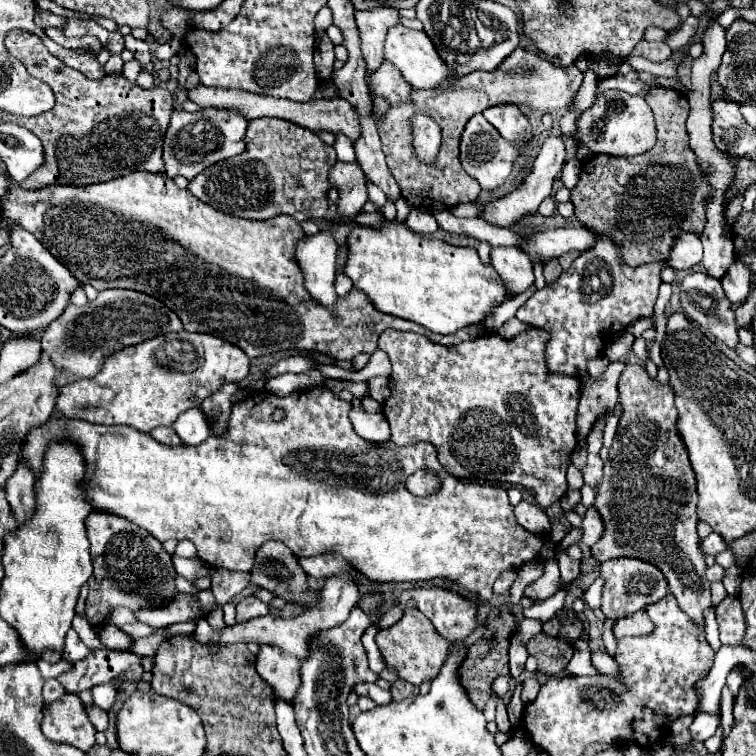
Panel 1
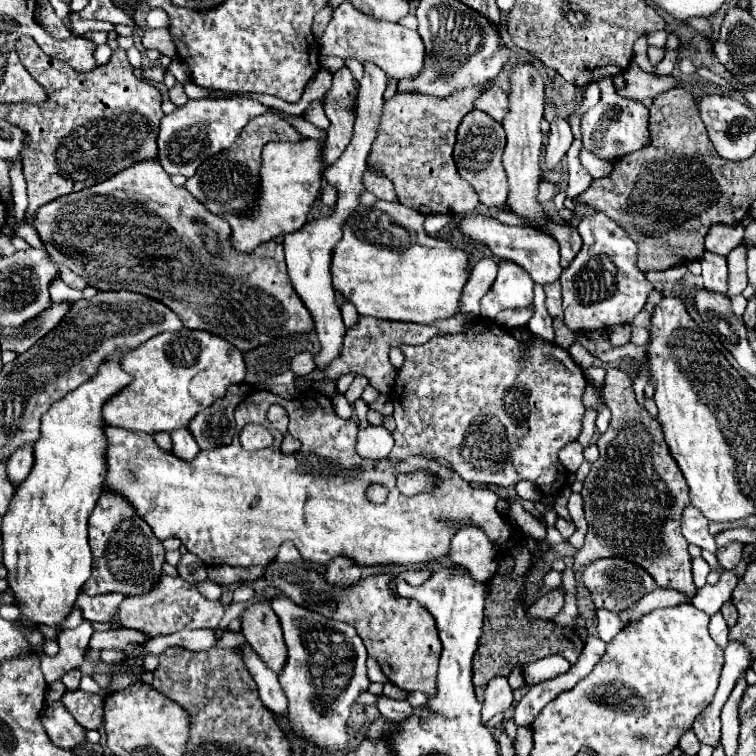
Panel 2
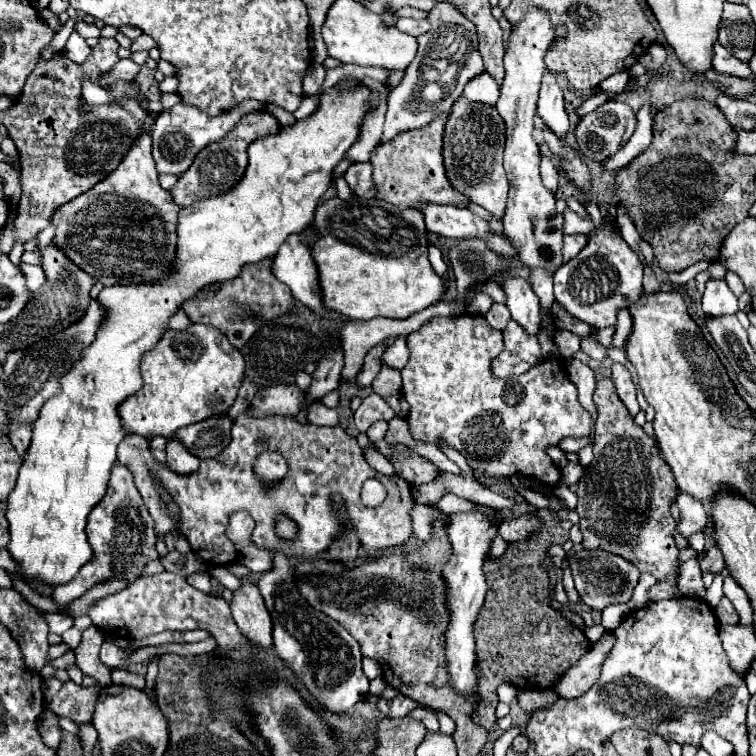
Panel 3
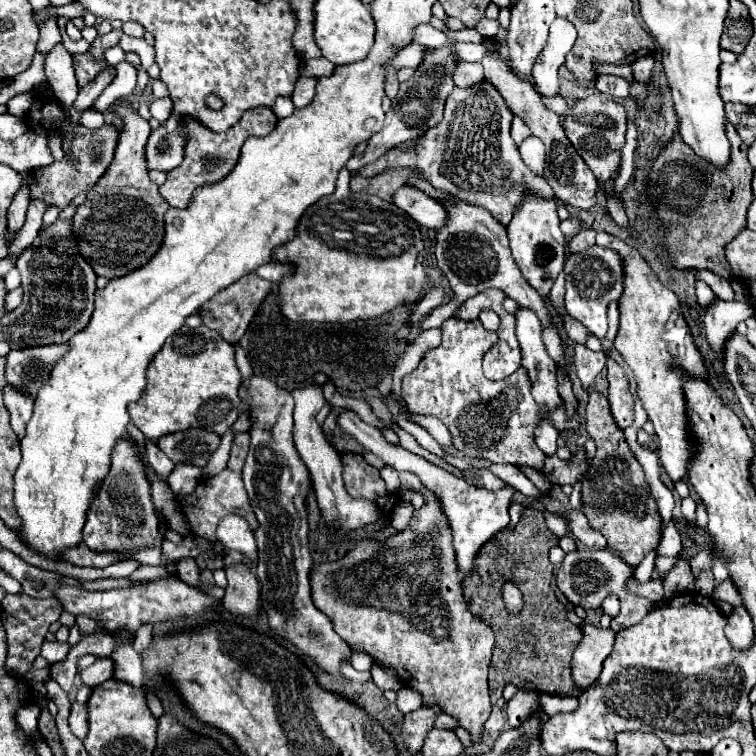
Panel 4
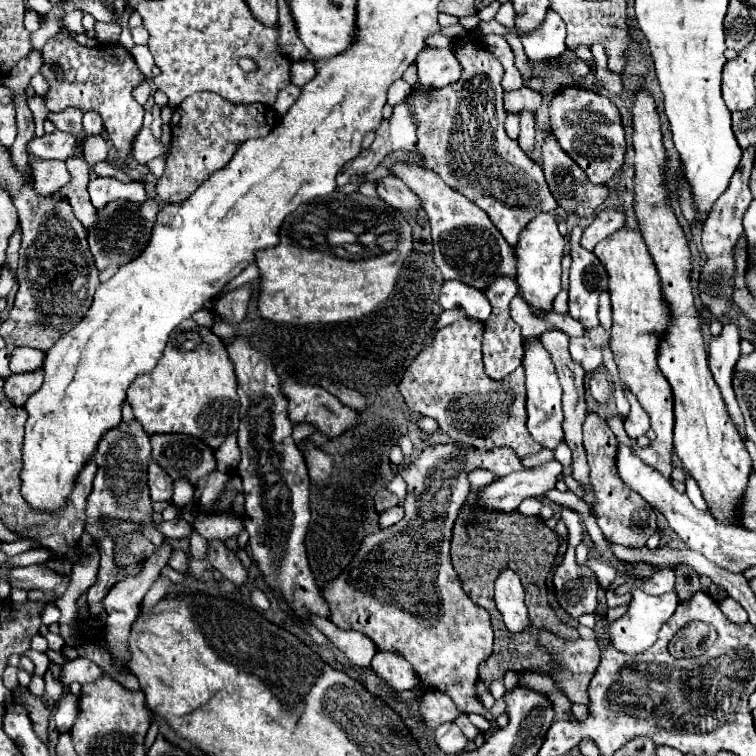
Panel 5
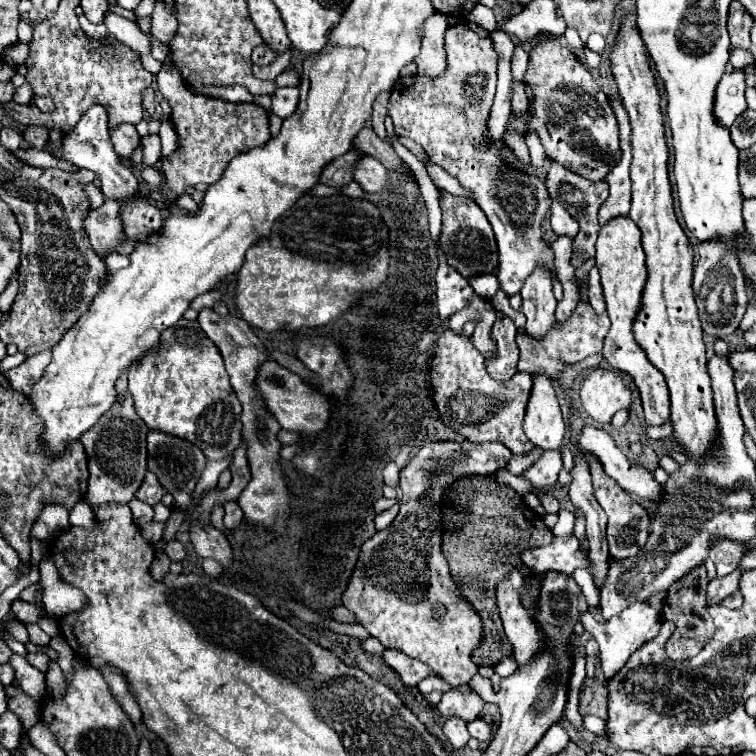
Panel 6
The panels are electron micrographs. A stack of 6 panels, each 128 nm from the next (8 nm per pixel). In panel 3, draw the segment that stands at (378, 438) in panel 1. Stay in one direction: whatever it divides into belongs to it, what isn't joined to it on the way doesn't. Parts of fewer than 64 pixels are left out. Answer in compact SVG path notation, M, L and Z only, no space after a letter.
M368 444L368 448L364 448L362 454L364 454L366 462L368 462L374 470L378 470L380 474L394 474L392 464L390 464L386 458L382 458L380 452L376 452L376 446L374 446L374 444Z

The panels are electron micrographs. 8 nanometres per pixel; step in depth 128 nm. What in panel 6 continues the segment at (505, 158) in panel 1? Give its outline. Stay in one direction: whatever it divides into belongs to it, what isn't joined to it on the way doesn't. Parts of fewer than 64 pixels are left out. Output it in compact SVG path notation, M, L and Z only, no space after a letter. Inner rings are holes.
M472 22L450 26L446 30L446 54L448 70L444 76L408 76L394 84L388 114L396 124L398 135L422 144L428 158L442 166L450 176L458 178L462 188L468 190L474 196L474 202L484 210L498 242L500 290L512 296L520 292L536 264L548 264L554 272L554 254L540 244L540 224L548 214L552 200L546 184L538 176L516 170L502 158L502 140L490 142L484 138L486 120L496 94L498 66L490 32ZM498 310L490 334L494 342L494 352L490 358L486 358L486 370L494 380L508 380L516 372L516 360L520 360L516 334L518 328L514 326L514 322Z

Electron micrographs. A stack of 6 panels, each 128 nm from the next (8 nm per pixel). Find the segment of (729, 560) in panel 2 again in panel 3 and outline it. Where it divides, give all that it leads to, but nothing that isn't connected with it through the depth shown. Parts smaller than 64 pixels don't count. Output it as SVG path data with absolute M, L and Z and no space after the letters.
M710 546L706 550L706 556L700 556L700 566L702 566L704 572L714 572L714 574L722 572L726 564L724 564L724 558L722 558L720 548L718 546Z

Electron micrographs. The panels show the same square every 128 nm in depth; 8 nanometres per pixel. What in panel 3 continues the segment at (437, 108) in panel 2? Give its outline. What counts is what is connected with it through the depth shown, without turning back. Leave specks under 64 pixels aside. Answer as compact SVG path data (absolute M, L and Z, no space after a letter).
M448 112L438 114L430 124L400 132L390 142L376 146L372 152L370 164L374 166L374 182L378 188L378 198L392 202L396 208L416 208L420 204L450 204L466 208L470 206L468 196L456 192L452 184L448 184L444 156L442 156L442 138L444 138L444 122L448 122Z

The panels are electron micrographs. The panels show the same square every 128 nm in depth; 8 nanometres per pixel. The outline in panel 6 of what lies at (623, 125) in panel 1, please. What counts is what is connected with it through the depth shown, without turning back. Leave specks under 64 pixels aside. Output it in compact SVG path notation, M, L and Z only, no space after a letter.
M540 40L530 52L524 80L534 90L534 112L528 112L524 118L512 114L506 130L536 130L548 158L592 182L604 180L620 162L620 130L616 128L608 96L594 82L586 66L558 40Z

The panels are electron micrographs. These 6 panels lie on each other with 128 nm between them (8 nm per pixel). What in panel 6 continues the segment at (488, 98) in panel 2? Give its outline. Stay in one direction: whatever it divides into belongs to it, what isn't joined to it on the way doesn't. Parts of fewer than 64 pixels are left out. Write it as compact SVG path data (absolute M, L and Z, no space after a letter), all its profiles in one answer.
M436 12L434 16L428 18L424 24L424 36L422 36L422 46L420 54L416 56L418 64L418 74L420 76L442 76L446 68L446 52L444 52L444 32L446 32L446 16Z

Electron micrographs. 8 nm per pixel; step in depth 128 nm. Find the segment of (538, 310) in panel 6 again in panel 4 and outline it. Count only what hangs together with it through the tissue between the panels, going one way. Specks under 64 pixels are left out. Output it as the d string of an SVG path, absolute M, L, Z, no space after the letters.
M524 186L522 198L514 208L514 216L508 224L508 240L512 248L512 256L522 272L522 276L536 288L540 294L548 296L556 276L562 272L566 260L566 238L560 232L560 218L558 206L552 198L538 196L534 190Z

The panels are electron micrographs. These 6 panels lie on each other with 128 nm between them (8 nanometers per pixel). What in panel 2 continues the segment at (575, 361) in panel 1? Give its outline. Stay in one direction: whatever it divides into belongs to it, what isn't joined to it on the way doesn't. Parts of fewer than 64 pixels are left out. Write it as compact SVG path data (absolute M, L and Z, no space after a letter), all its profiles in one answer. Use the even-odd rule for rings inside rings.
M602 212L584 214L578 224L578 232L582 236L582 250L560 276L566 328L582 332L630 324L654 290L654 286L646 280L646 274L636 266L636 244L628 238L624 228L606 218ZM534 306L528 308L520 308L520 310L504 310L496 316L496 324L500 326L526 326L530 322L530 318L534 316Z

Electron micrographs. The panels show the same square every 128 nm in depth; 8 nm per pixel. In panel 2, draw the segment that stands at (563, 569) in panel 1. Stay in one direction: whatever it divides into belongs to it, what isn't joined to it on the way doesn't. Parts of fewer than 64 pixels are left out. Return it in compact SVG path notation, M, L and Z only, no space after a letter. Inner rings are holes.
M608 368L602 398L612 412L612 420L610 428L598 438L600 458L592 464L592 472L584 480L582 496L588 520L588 534L584 546L574 556L572 570L582 572L584 566L588 566L592 560L620 556L624 560L640 564L662 588L672 588L686 598L694 598L698 588L692 580L692 556L688 554L688 540L682 536L680 530L682 510L690 504L690 492L676 460L672 460L672 454L668 452L668 444L664 440L658 418L652 418L650 412L638 404L632 374L620 368ZM556 588L554 592L548 592L544 598L540 598L538 602L534 602L528 608L526 616L528 616L530 622L534 622L538 618L548 620L548 618L554 618L560 612L562 604L564 604L564 592L562 592L562 588Z

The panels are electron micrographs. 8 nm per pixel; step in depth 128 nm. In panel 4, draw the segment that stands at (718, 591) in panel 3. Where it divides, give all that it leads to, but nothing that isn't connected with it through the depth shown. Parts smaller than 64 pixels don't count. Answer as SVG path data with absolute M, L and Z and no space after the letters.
M712 552L712 574L714 574L714 578L716 578L716 584L720 584L720 582L724 582L724 580L728 578L726 566L716 558L714 552Z

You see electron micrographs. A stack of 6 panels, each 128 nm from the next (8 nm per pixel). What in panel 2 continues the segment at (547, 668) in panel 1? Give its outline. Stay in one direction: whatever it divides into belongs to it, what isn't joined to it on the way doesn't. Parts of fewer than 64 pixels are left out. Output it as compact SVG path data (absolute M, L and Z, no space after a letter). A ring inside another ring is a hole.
M520 546L514 552L514 572L510 576L498 576L490 580L490 594L486 598L486 608L484 608L484 626L482 626L482 636L478 642L478 650L474 654L474 664L472 664L472 682L474 682L474 692L478 702L482 702L482 694L486 690L486 684L492 676L498 674L510 674L510 670L516 664L530 664L536 662L544 656L550 654L560 654L564 656L570 664L576 664L584 642L580 636L570 630L570 628L560 628L552 620L536 620L528 622L526 620L526 610L522 606L522 576L530 570L532 566L532 554L526 546ZM518 596L518 602L516 602Z

